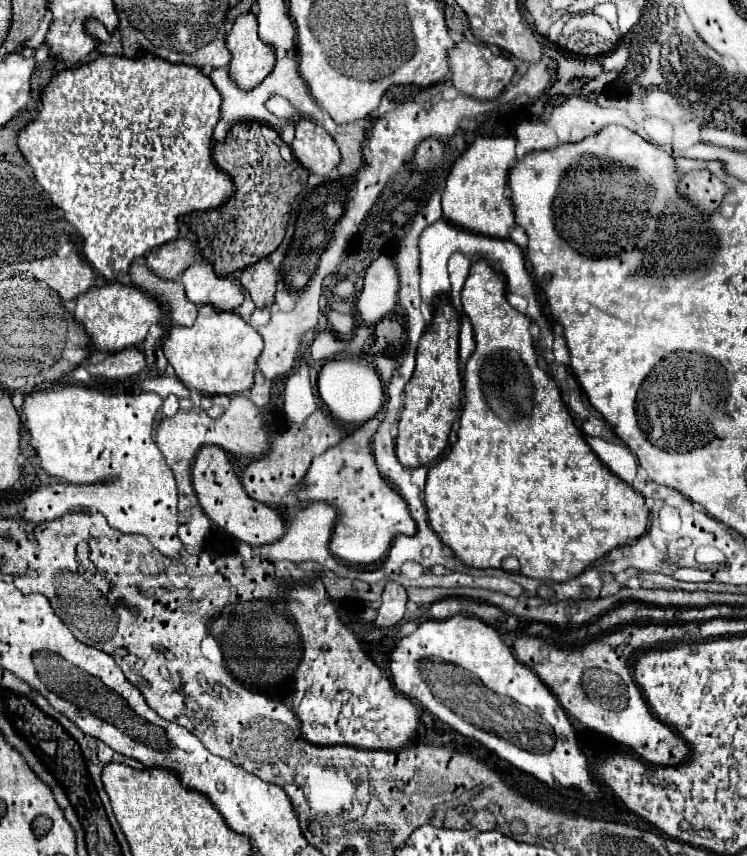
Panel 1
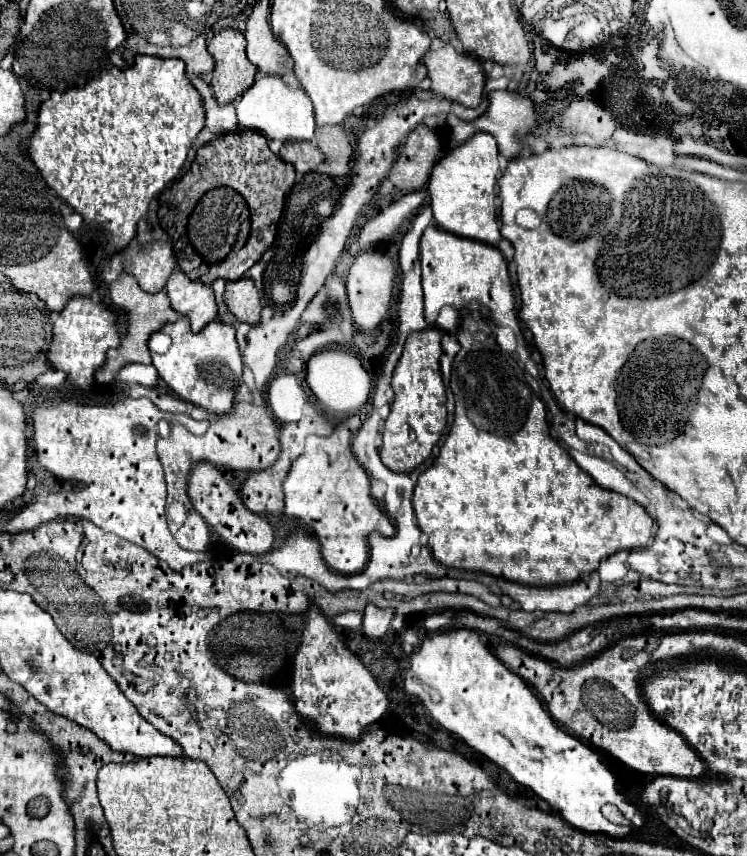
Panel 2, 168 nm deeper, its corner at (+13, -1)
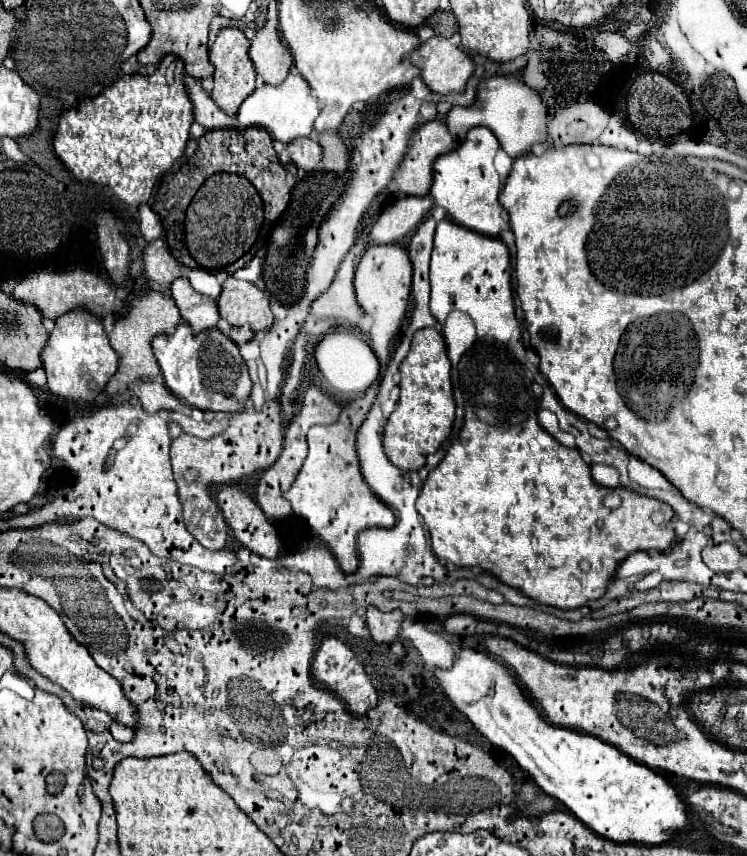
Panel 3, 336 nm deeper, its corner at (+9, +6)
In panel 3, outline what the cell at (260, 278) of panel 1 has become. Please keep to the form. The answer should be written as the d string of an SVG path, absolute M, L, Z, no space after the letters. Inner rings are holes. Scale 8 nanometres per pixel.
M227 277L217 299L219 315L233 327L249 327L253 333L273 325L270 299L259 287L247 281Z

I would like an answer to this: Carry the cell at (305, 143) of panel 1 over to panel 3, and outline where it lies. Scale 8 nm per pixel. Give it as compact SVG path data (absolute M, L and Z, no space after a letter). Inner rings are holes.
M295 139L281 153L281 163L295 163L303 171L315 171L321 163L321 145L315 139Z

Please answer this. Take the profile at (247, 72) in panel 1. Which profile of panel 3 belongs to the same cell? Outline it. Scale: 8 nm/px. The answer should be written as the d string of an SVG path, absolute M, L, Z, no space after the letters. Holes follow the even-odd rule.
M221 29L221 33L217 35L215 45L209 51L209 61L215 67L215 87L213 87L213 101L219 109L223 109L227 115L235 115L239 111L239 105L255 91L255 81L257 81L257 73L255 67L249 59L249 41L245 37L245 33L241 29Z

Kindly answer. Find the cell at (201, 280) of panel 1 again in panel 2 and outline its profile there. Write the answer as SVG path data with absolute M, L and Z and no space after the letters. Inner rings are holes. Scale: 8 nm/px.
M175 272L171 274L165 290L173 310L189 316L193 332L199 332L203 326L217 318L219 308L215 302L213 288L209 284L193 282L183 272Z

